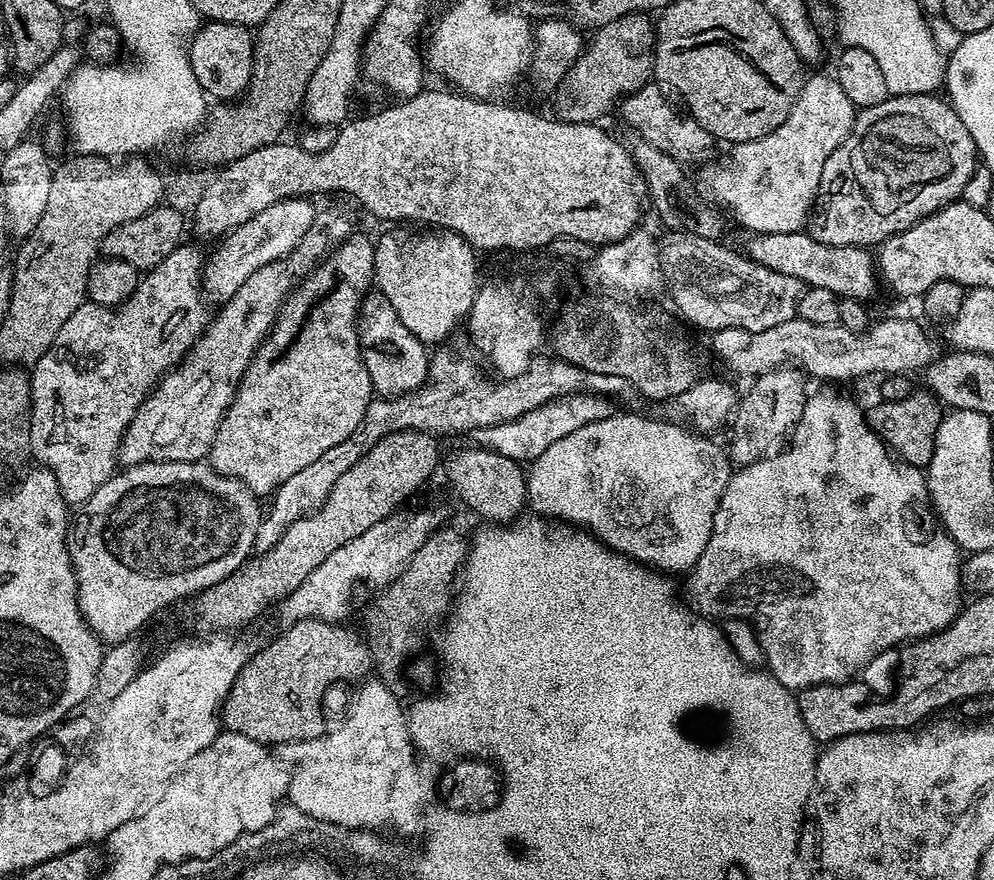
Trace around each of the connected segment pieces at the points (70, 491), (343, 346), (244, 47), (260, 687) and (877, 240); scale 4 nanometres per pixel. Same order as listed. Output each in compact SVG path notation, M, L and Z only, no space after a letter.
M189 242L181 243L179 248L173 250L169 256L162 258L162 262L158 262L158 266L154 266L141 275L138 286L134 290L134 294L130 294L130 298L119 306L109 306L107 304L94 304L86 302L82 306L78 306L78 310L74 310L74 314L70 314L70 318L66 318L66 323L62 325L62 330L58 330L58 338L54 338L54 342L50 346L50 350L46 350L46 354L42 354L42 358L30 368L31 386L32 386L32 421L30 422L30 442L32 443L31 455L37 456L39 463L43 467L49 468L54 474L54 478L58 482L58 486L62 490L65 500L69 505L79 506L88 503L90 494L94 494L94 490L98 490L98 486L102 486L102 482L106 482L117 471L118 457L120 454L120 443L126 434L126 430L130 426L130 422L134 418L134 414L138 414L138 410L142 406L142 402L153 388L160 383L160 377L165 376L167 372L172 371L173 367L183 360L184 355L194 347L195 342L204 333L204 329L208 327L210 321L210 312L204 305L206 301L205 293L202 291L202 273L206 268L205 253L200 253L194 245Z
M358 234L346 237L339 247L329 252L289 293L271 332L253 354L240 380L232 405L213 440L210 463L222 475L242 481L257 497L271 497L286 478L322 458L330 446L346 442L358 430L366 406L374 399L358 331L360 306L374 284L374 254L375 243Z
M217 20L205 23L196 29L187 49L194 78L198 78L213 101L232 102L247 92L248 84L252 81L254 36L245 25Z
M299 620L297 624L287 625L283 630L284 633L281 634L277 640L272 640L269 642L265 648L257 647L253 651L252 656L249 660L242 666L242 670L238 674L238 678L234 678L234 686L230 686L228 691L228 697L224 699L222 705L222 724L227 731L233 732L234 734L242 734L246 738L258 741L259 744L265 746L273 746L272 744L277 744L277 746L283 746L286 744L294 744L298 740L314 739L319 736L323 736L326 731L326 725L324 725L324 691L327 690L331 684L336 684L339 680L356 680L355 682L360 682L365 679L373 671L374 665L372 662L372 655L368 649L367 643L362 639L361 633L356 632L352 628L344 628L343 623L333 622L331 620Z
M926 93L892 94L887 100L878 102L878 106L857 111L850 134L838 150L826 158L826 166L822 166L814 211L806 225L809 236L830 246L879 246L892 235L961 199L966 182L978 165L978 153L970 130L962 126L962 118L958 118L947 99L938 97Z

